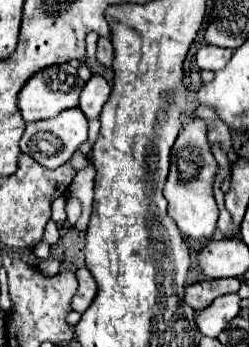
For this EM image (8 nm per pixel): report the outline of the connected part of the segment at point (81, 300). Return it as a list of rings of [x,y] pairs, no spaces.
[[[78,269],[76,271],[76,277],[78,277],[78,291],[72,299],[72,309],[82,313],[88,309],[88,305],[92,303],[94,295],[96,295],[96,283],[94,283],[94,277],[90,275],[88,269]]]

